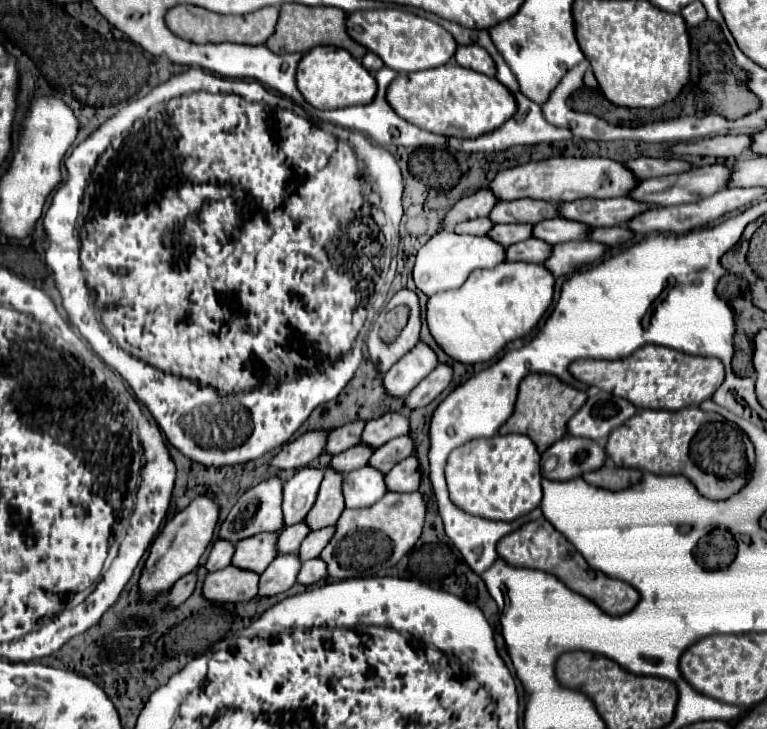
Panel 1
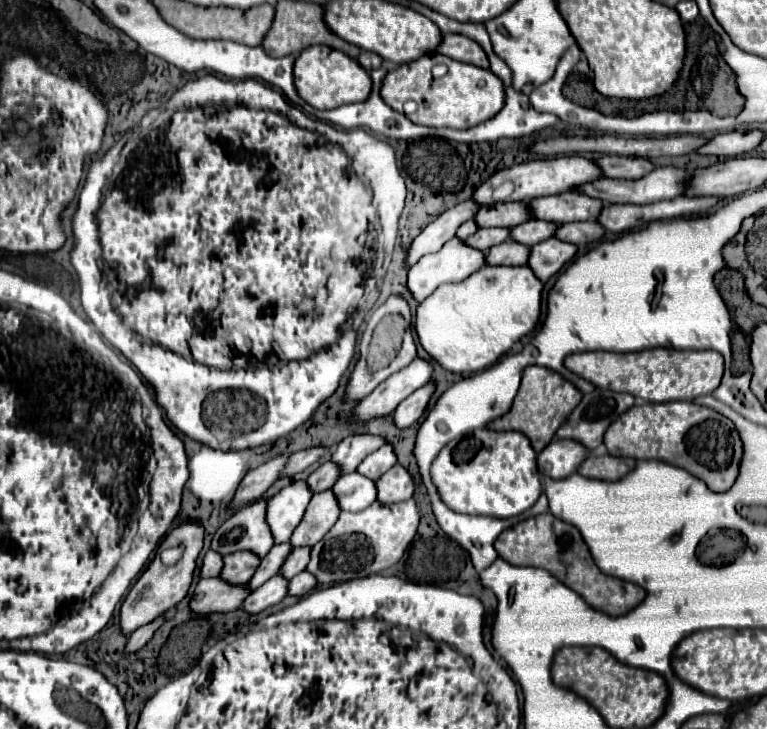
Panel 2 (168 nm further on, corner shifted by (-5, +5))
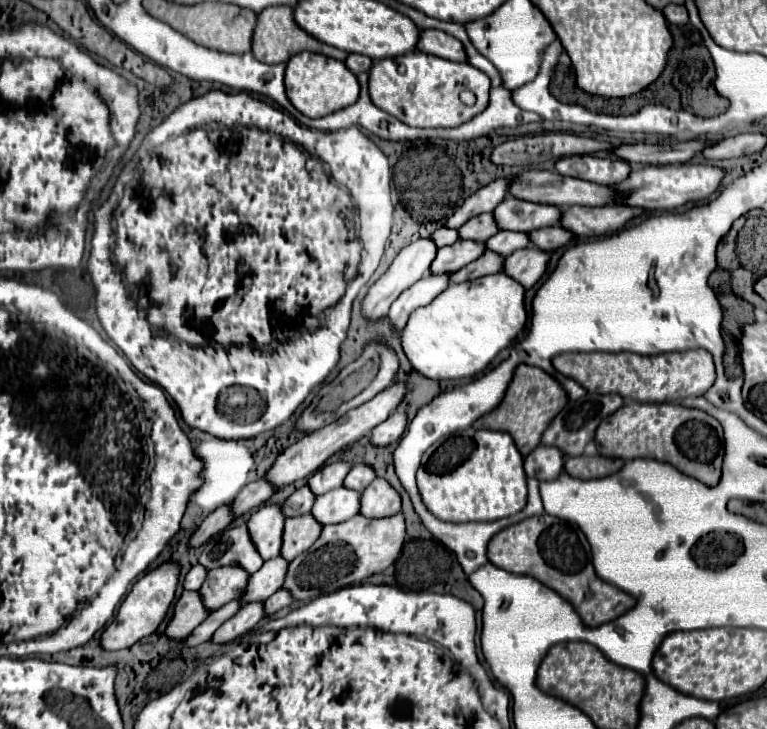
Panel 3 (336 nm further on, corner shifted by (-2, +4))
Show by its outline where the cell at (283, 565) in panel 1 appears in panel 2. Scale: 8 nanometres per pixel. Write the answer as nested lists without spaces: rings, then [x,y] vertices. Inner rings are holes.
[[[279,572],[273,578],[269,578],[263,586],[253,590],[249,598],[243,602],[243,608],[251,614],[257,614],[269,606],[275,606],[287,596],[287,588],[289,588],[289,580]]]

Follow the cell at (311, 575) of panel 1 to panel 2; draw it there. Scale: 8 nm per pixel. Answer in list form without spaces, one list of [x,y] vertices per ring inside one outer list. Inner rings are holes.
[[[303,570],[301,574],[297,574],[297,576],[293,576],[289,580],[289,594],[293,594],[293,596],[305,596],[315,586],[317,586],[317,578],[313,578],[313,574],[309,574],[307,570]]]

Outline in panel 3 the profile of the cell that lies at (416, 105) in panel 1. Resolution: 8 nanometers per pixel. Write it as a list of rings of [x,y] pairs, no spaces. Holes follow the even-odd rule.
[[[414,49],[406,55],[374,61],[372,71],[368,73],[368,87],[376,107],[410,127],[458,127],[478,115],[478,111],[486,109],[490,79],[468,63],[438,59],[436,55]],[[462,89],[470,89],[476,95],[476,105],[468,107],[460,101],[458,95]]]

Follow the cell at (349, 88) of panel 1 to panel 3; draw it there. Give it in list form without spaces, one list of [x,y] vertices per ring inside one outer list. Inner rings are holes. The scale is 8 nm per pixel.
[[[298,53],[286,63],[286,75],[284,75],[284,87],[290,103],[306,117],[318,119],[328,113],[334,113],[338,109],[344,109],[352,105],[358,99],[360,85],[356,75],[342,63],[330,57],[324,57],[320,53]]]

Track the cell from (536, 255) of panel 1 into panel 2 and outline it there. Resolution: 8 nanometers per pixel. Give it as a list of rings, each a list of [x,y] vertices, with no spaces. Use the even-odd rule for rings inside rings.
[[[511,238],[503,244],[497,244],[487,254],[487,264],[495,266],[525,266],[529,260],[529,246],[521,246]]]

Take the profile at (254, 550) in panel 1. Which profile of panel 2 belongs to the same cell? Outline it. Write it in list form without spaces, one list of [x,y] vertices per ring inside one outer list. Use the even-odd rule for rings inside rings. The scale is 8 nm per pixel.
[[[245,550],[227,554],[225,566],[221,570],[221,578],[231,584],[245,584],[253,578],[259,562],[261,562],[261,558],[257,558],[257,554],[249,554]]]

